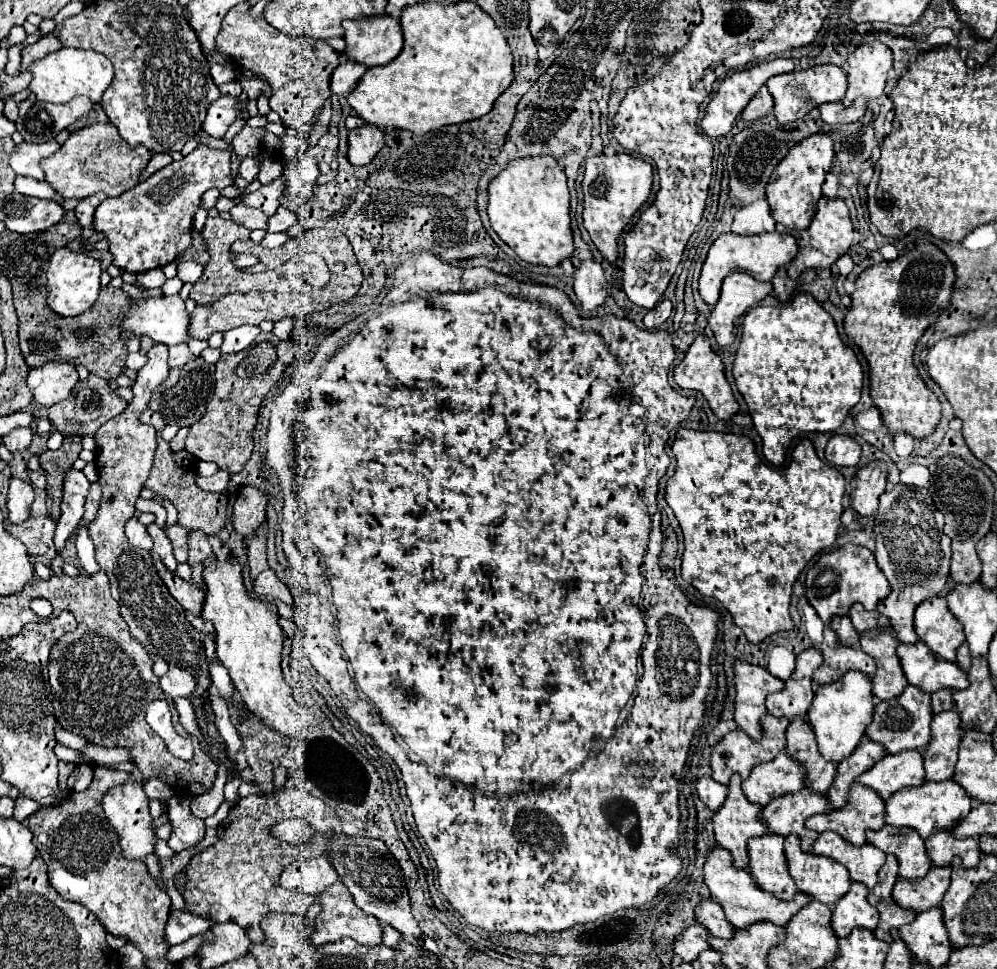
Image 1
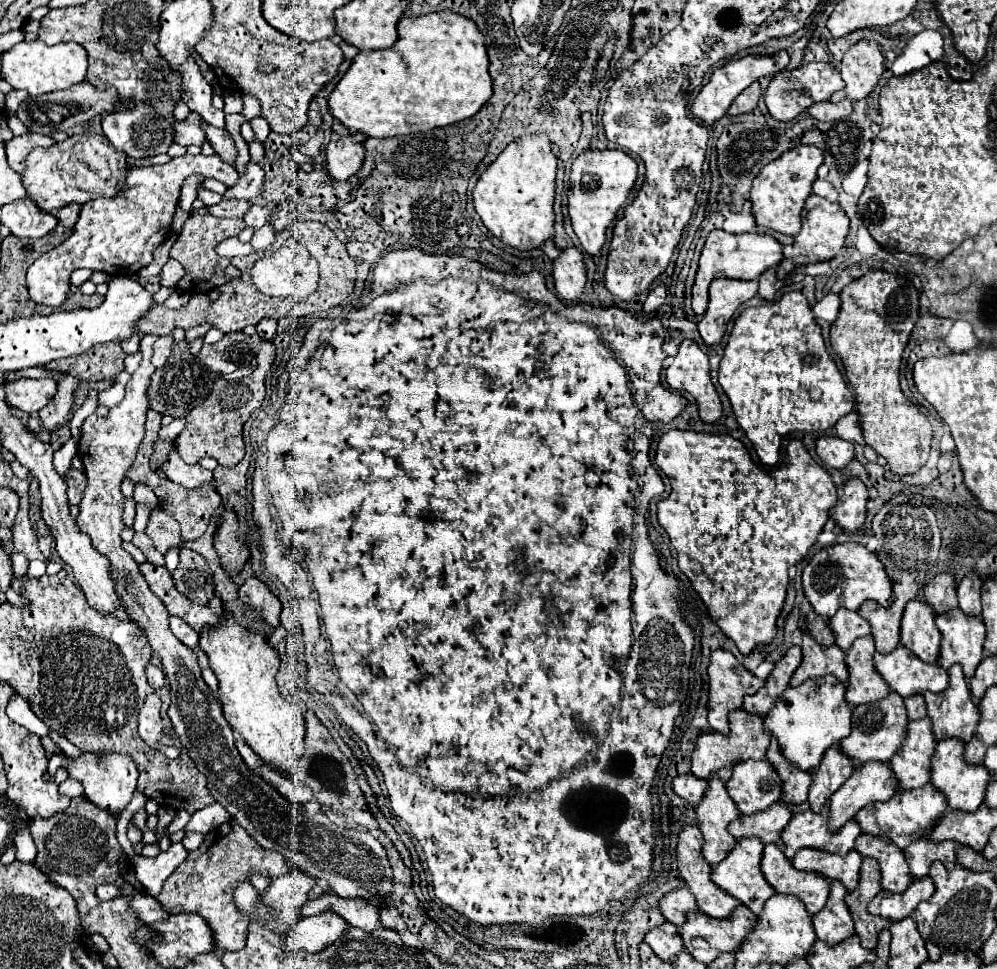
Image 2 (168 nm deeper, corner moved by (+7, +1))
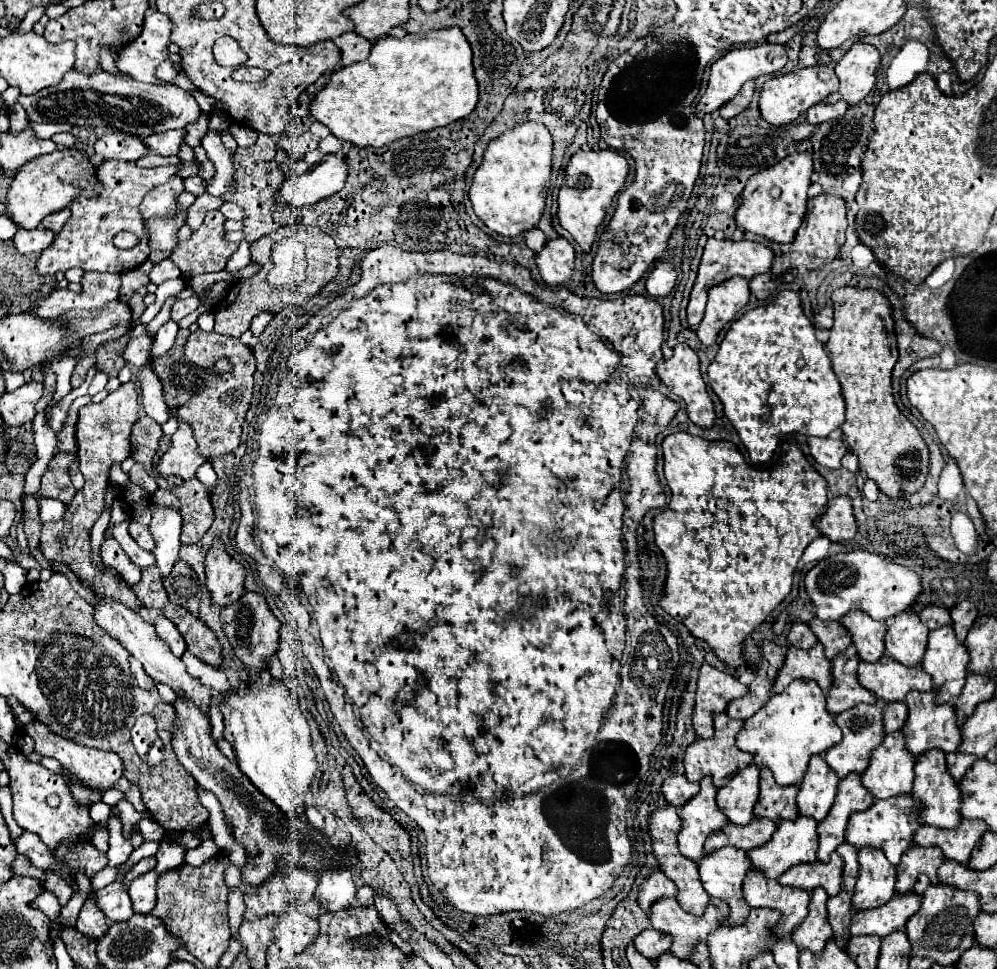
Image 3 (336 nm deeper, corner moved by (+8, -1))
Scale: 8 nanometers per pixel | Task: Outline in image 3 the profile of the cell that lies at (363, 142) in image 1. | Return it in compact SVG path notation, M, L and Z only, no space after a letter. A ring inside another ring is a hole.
M325 155L303 175L289 179L275 195L275 205L313 205L337 193L347 179L347 165L341 155Z

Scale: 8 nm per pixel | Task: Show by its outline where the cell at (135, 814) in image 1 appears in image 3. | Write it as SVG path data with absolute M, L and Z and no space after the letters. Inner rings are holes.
M35 721L31 725L23 725L21 727L21 735L29 735L33 739L33 751L35 753L39 753L43 757L57 759L61 765L65 765L67 769L71 769L79 779L83 779L91 787L111 789L119 781L119 777L123 775L123 761L117 757L117 753L107 753L107 751L83 747L83 745L75 743L75 741L69 741L69 739L65 739L65 737L49 731L47 725L43 725L41 721Z

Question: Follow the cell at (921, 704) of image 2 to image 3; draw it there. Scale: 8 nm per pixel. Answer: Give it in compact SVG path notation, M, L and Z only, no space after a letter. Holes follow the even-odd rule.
M887 703L885 709L883 709L883 727L885 727L885 733L899 731L901 725L905 725L905 717L907 717L905 703Z

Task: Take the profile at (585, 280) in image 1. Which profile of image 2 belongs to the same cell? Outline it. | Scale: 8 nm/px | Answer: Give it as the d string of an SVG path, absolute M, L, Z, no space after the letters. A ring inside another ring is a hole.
M576 247L562 249L560 257L554 261L554 283L556 291L564 301L574 303L584 295L586 285L586 265L584 255Z

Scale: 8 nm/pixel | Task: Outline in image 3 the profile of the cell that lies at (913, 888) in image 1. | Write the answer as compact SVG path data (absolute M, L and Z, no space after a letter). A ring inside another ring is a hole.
M907 893L907 895L895 895L889 903L855 913L849 925L851 935L877 935L885 937L893 931L903 931L905 923L909 921L911 915L917 913L921 905L921 897L917 893Z

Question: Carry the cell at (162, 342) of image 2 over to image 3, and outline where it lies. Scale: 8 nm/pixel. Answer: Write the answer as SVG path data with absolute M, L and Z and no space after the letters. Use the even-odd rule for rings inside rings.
M133 337L127 341L121 357L133 365L133 367L143 367L151 361L151 347L153 347L153 339L149 337Z

